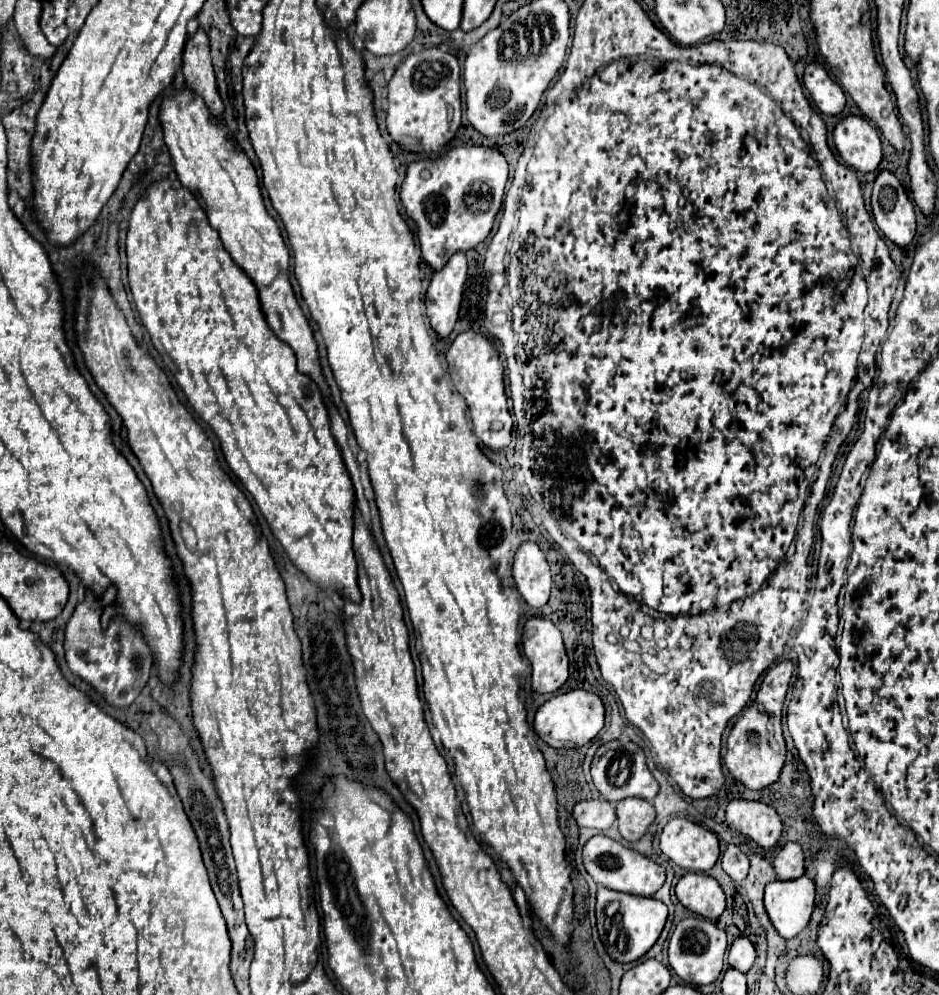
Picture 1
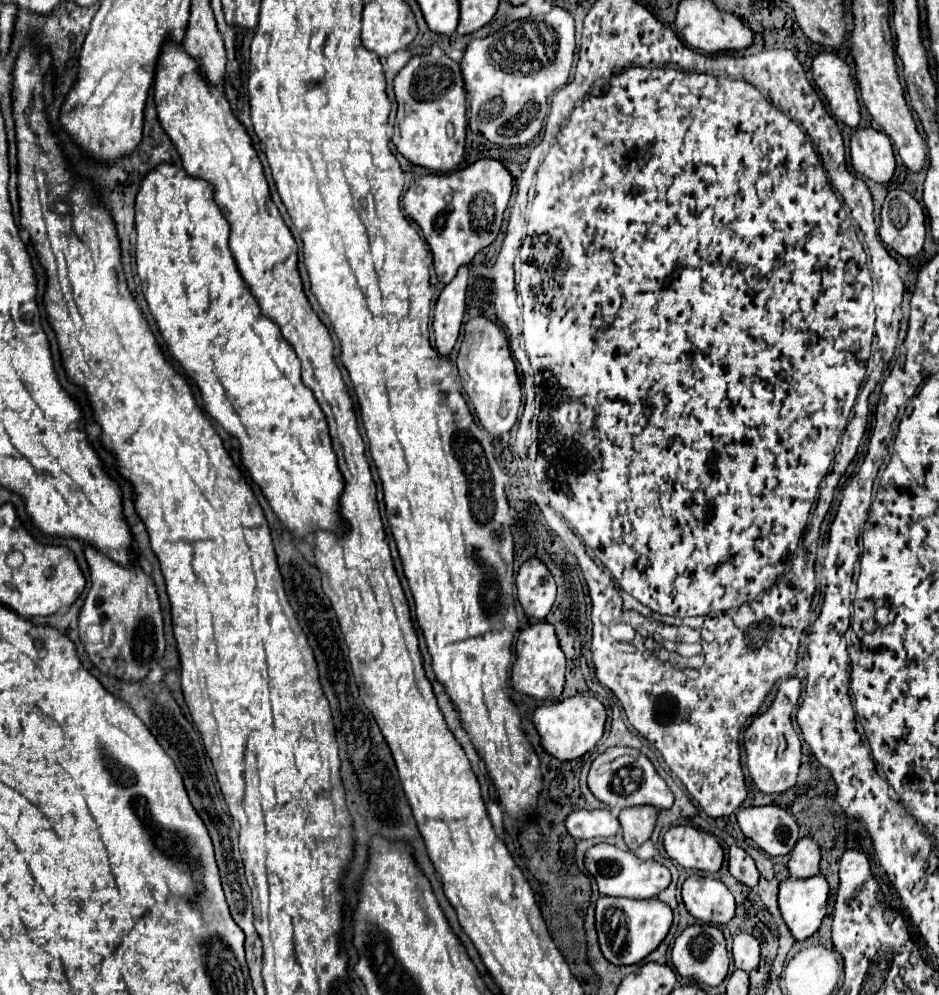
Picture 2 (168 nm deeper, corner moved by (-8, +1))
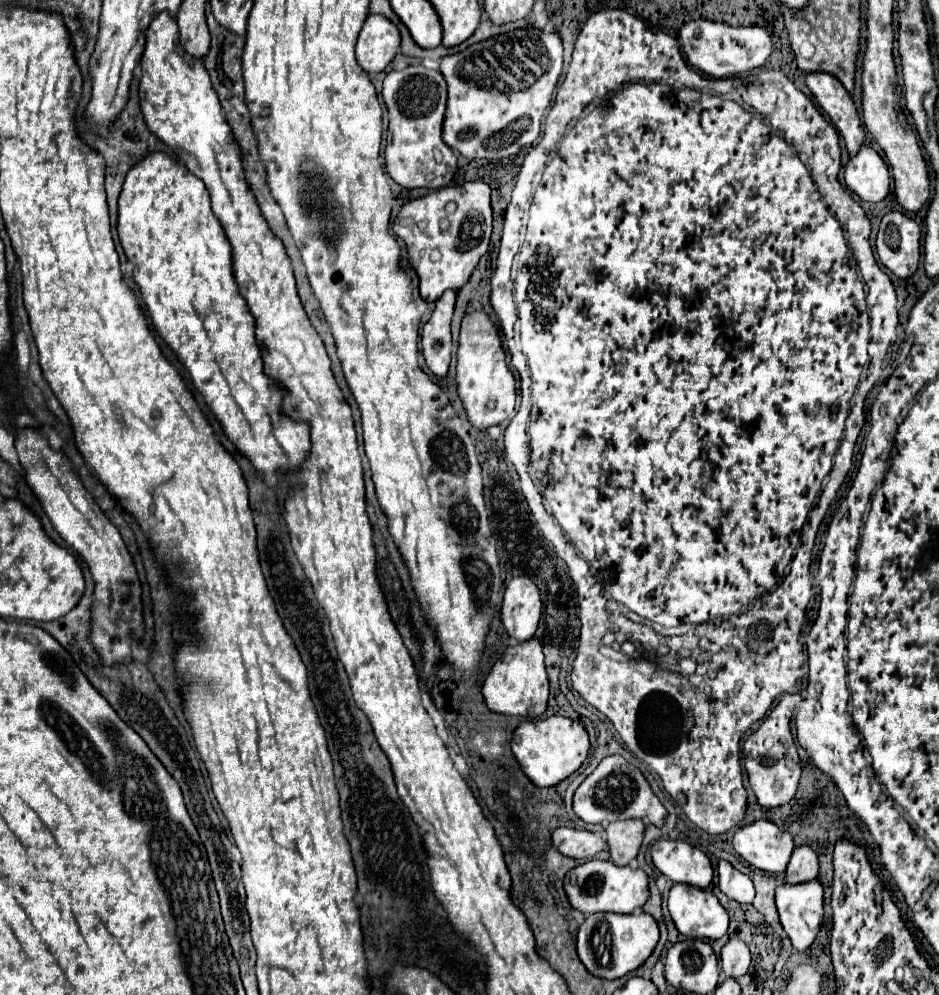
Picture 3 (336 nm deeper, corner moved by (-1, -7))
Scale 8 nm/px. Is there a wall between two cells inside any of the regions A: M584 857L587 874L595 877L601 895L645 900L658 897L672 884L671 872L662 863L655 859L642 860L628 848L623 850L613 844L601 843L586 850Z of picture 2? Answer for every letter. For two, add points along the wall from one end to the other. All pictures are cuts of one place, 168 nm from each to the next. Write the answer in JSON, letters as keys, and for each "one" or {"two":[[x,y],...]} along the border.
{"A":"one"}

